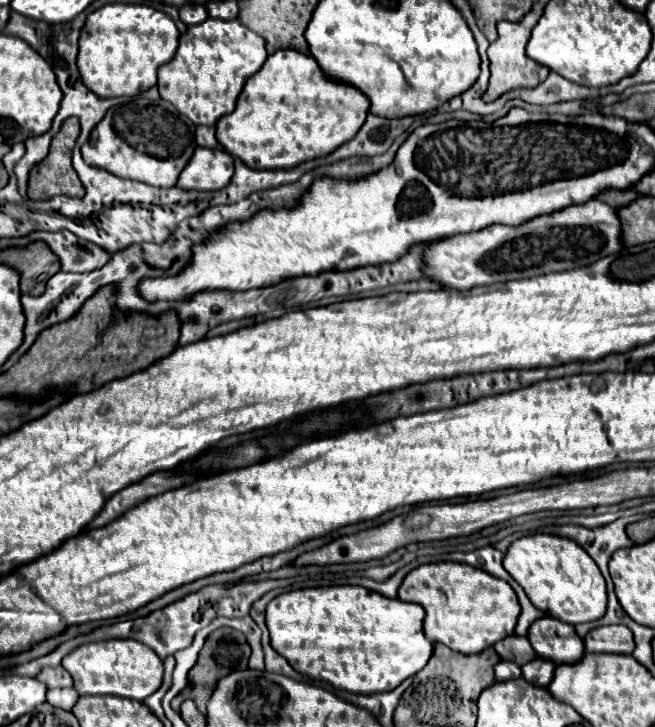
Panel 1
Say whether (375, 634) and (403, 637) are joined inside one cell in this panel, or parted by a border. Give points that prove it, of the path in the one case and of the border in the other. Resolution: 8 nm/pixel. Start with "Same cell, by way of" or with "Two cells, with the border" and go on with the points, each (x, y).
Same cell, by way of (389, 637)

